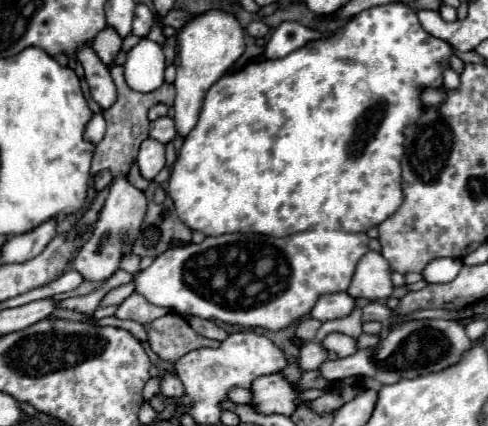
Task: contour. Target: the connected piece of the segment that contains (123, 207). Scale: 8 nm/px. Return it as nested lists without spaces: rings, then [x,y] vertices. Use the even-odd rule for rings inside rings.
[[[119,176],[109,188],[109,196],[107,196],[105,206],[103,206],[103,210],[99,214],[95,232],[89,238],[89,242],[85,242],[85,246],[75,256],[73,268],[85,280],[91,280],[91,282],[101,282],[103,276],[113,276],[115,270],[119,268],[119,260],[123,258],[123,254],[121,254],[121,244],[123,244],[121,232],[127,232],[129,242],[133,244],[137,234],[139,234],[139,226],[141,226],[141,220],[145,216],[145,208],[147,208],[145,194],[141,190],[137,190],[125,176]]]

